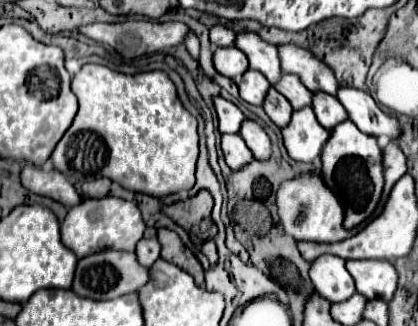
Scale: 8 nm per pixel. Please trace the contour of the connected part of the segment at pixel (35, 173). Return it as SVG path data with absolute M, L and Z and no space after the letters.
M27 165L21 171L21 185L37 195L49 197L53 201L63 203L65 207L73 207L81 203L79 193L75 191L75 187L69 185L67 177L63 177L63 173L59 171L43 171L41 167L33 167Z

